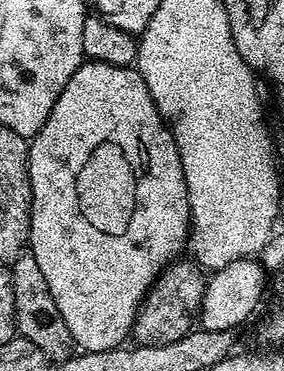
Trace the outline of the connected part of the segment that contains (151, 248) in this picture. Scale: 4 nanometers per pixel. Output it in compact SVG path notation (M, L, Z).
M92 61L82 62L81 67L75 73L75 77L71 77L71 81L67 81L67 89L63 89L63 93L59 93L59 101L55 101L55 109L51 109L51 117L47 117L43 129L39 129L39 133L32 136L29 145L29 180L31 181L33 200L31 201L31 225L29 226L29 241L27 247L35 257L35 262L39 264L39 269L43 272L43 278L47 281L47 289L51 289L51 297L55 297L55 305L59 309L59 313L63 313L63 321L67 321L67 329L71 329L71 337L73 338L74 344L76 344L82 352L110 351L112 347L122 346L122 344L130 338L133 330L133 322L137 316L137 310L141 308L141 302L145 300L145 294L147 294L149 288L153 286L153 282L157 280L157 276L161 274L161 270L174 262L174 260L180 256L177 254L179 254L181 250L186 250L191 230L189 198L187 197L187 185L183 177L183 165L179 157L179 149L175 145L173 134L169 132L165 120L162 119L161 114L157 111L151 93L147 89L143 77L137 72L136 66L120 67L119 65L107 65L106 63L94 63Z

